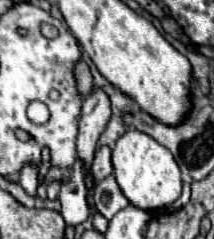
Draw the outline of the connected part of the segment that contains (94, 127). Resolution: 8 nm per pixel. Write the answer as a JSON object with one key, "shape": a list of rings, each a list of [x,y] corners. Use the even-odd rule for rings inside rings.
{"shape":[[[96,90],[82,104],[82,116],[80,116],[78,140],[76,140],[76,152],[78,152],[78,160],[84,164],[84,182],[88,190],[94,188],[90,166],[98,146],[98,136],[106,128],[108,120],[110,120],[110,100],[102,90]]]}

